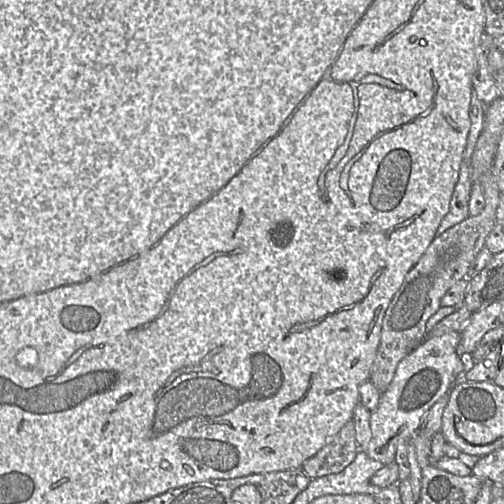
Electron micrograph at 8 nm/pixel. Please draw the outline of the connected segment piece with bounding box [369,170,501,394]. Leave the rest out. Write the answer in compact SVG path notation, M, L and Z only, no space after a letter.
M492 170L481 175L476 182L480 184L485 200L483 210L434 238L420 260L407 273L385 313L377 355L369 374L370 382L381 394L392 382L400 361L426 338L426 324L441 307L442 297L456 282L466 278L469 267L484 248L487 236L497 223L496 210L501 192Z

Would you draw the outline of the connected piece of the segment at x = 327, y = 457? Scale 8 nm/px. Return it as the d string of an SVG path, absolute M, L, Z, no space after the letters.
M350 419L340 432L303 463L301 468L311 479L339 473L355 459L358 451L355 425Z

